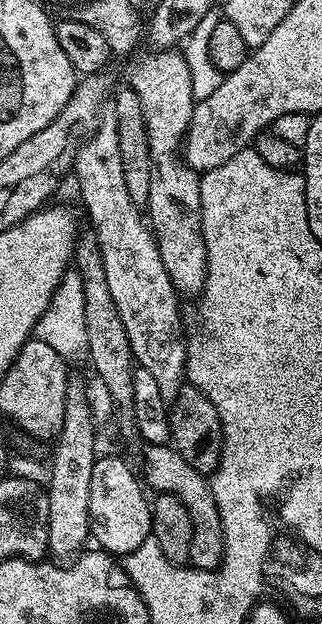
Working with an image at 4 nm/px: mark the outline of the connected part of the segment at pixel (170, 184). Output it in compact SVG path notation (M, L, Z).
M158 48L153 51L155 54L142 54L130 66L130 82L128 82L129 89L136 92L136 96L140 96L140 106L144 112L144 122L146 124L146 135L148 136L148 148L150 149L150 158L154 161L154 179L152 180L152 188L148 200L144 203L145 209L148 211L148 225L154 231L154 239L158 242L160 248L160 260L164 260L164 268L168 270L168 276L175 290L179 295L185 294L197 295L202 289L202 285L206 280L206 241L202 235L202 205L200 204L200 184L202 179L199 171L193 170L191 166L186 165L183 158L184 139L186 136L186 129L192 120L192 112L194 111L194 103L196 101L194 93L192 92L192 72L188 72L188 64L186 63L185 53L179 52L174 48Z

